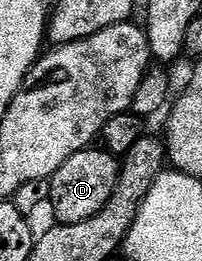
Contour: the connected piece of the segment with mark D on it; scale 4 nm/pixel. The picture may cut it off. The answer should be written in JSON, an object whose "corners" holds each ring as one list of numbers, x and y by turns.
{"corners":[[90,147,73,153,59,171,49,178,48,204,53,205,56,220,63,225,83,223,83,219,91,219,91,215,99,215,103,207,107,207,107,199,111,199,111,191,115,191,115,183,121,170,120,160,104,147]]}

